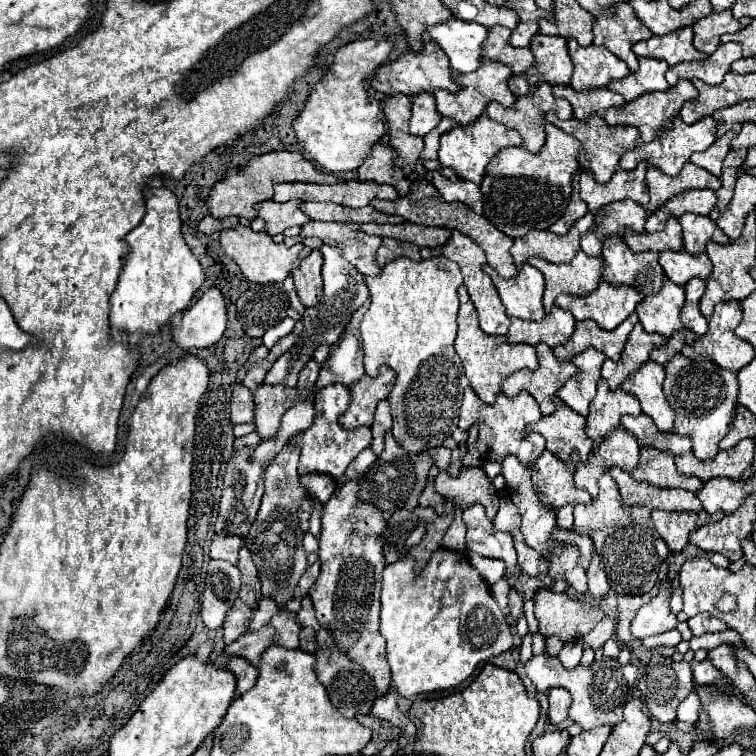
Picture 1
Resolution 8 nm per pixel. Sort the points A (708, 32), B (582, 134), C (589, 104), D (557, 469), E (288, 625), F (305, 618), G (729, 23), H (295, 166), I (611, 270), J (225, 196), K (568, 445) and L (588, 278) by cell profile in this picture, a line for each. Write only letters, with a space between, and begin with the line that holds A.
A G
B
C
D
E
F
H J
I
K
L

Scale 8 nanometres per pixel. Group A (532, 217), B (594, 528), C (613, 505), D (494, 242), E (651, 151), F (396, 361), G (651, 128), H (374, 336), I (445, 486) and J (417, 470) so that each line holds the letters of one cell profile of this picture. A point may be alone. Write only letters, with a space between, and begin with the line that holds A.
A
B C
D
E
F H
G
I
J

